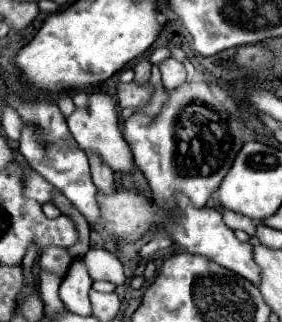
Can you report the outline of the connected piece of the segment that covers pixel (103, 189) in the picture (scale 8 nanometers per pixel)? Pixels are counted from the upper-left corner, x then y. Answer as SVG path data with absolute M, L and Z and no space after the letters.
M87 152L87 156L89 156L91 176L93 176L93 182L95 182L97 190L101 194L113 194L115 192L115 176L113 176L113 172L93 152Z

